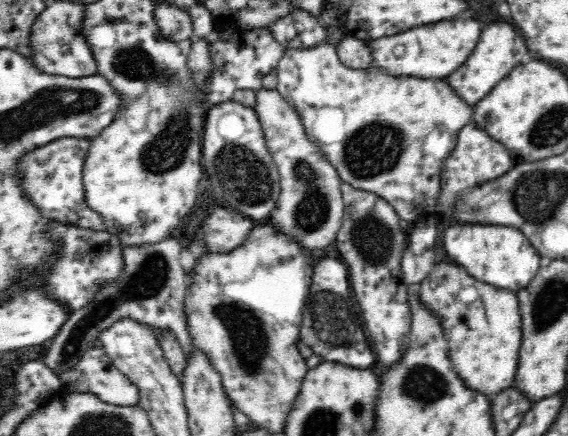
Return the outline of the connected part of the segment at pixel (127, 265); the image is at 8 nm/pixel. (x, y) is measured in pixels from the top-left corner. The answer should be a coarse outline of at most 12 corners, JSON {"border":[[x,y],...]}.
{"border":[[171,233],[122,245],[116,279],[75,309],[43,358],[75,366],[97,334],[131,318],[177,335],[188,278]]}

